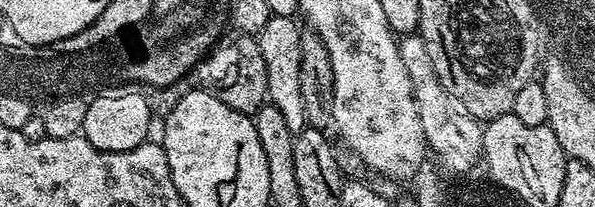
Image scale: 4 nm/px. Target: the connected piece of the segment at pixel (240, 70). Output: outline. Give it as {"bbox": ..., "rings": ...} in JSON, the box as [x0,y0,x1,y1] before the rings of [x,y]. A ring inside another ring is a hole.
{"bbox":[183,32,267,115],"rings":[[[229,32],[183,79],[189,90],[205,90],[214,94],[223,104],[235,108],[240,114],[252,115],[267,102],[267,64],[263,64],[263,52],[252,34]]]}

